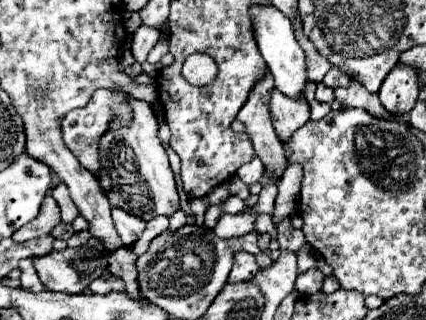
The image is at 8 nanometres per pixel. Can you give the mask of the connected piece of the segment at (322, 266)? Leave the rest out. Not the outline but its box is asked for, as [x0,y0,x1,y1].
[296,244,332,275]

